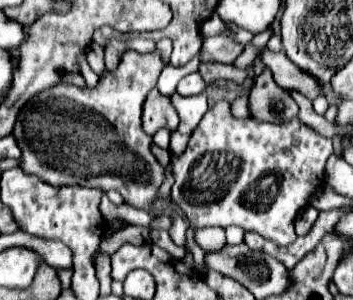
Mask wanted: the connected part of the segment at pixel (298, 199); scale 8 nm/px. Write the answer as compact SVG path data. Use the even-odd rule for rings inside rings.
M221 100L221 102L217 102L213 108L209 108L209 112L203 116L203 120L199 122L199 126L195 128L195 132L191 134L191 140L189 140L189 144L187 144L187 150L179 156L179 158L173 158L171 162L173 162L173 174L175 174L175 184L173 184L173 188L171 188L171 200L183 210L183 214L187 216L187 220L189 220L189 226L191 228L205 228L205 226L219 226L219 228L227 228L227 226L239 226L239 228L243 228L243 230L251 230L251 232L257 232L257 234L261 234L263 238L267 238L267 240L271 240L273 244L277 244L277 246L287 246L287 244L291 244L291 240L295 240L297 236L295 236L295 218L297 218L297 214L309 204L309 198L313 198L313 194L319 190L319 186L323 184L323 174L325 174L325 162L327 162L327 158L333 154L333 148L331 148L331 140L329 138L323 138L323 136L319 136L313 128L309 128L307 124L303 124L299 118L295 118L295 120L289 120L287 124L267 124L267 122L261 122L261 120L251 120L251 116L249 118L235 118L233 114L231 114L231 106L229 106L229 102L227 100ZM267 176L267 190L261 190L261 192L253 192L253 188L255 188L255 182L259 182L259 178L265 178Z

